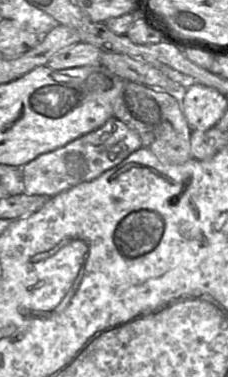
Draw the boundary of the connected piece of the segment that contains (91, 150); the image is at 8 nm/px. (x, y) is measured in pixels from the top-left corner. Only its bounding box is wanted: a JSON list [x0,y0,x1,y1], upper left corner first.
[21,117,142,197]

